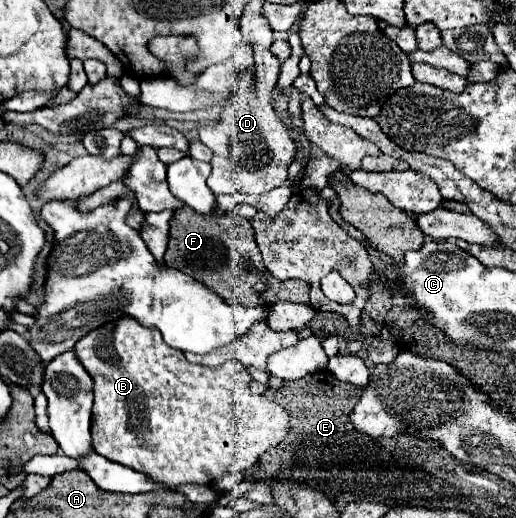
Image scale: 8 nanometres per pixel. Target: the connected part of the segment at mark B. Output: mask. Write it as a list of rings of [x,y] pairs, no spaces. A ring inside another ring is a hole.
[[[118,318],[116,322],[104,324],[98,330],[92,330],[90,334],[86,334],[76,346],[76,356],[82,362],[82,366],[86,368],[86,372],[92,376],[94,380],[94,408],[92,408],[92,448],[102,454],[104,458],[118,462],[122,466],[128,466],[136,472],[146,474],[148,478],[152,478],[158,484],[166,484],[170,490],[176,490],[182,484],[210,484],[216,482],[214,478],[222,478],[226,472],[240,472],[244,474],[248,468],[252,468],[258,458],[272,446],[276,446],[286,434],[288,434],[288,412],[262,396],[254,396],[250,392],[250,374],[246,372],[246,368],[238,362],[238,360],[226,360],[226,364],[216,366],[216,368],[208,368],[208,366],[200,366],[200,364],[192,364],[184,358],[182,350],[170,348],[162,336],[158,334],[158,330],[148,330],[144,326],[140,326],[138,322],[132,322],[132,318]]]

